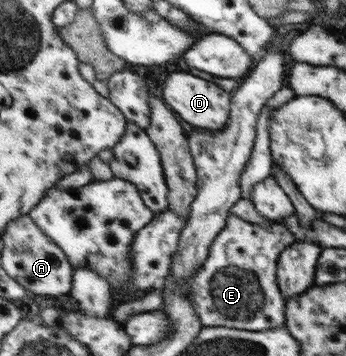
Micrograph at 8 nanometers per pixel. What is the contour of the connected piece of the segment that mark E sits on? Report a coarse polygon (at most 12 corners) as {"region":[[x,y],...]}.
{"region":[[229,214],[191,277],[202,326],[287,324],[283,223]]}

